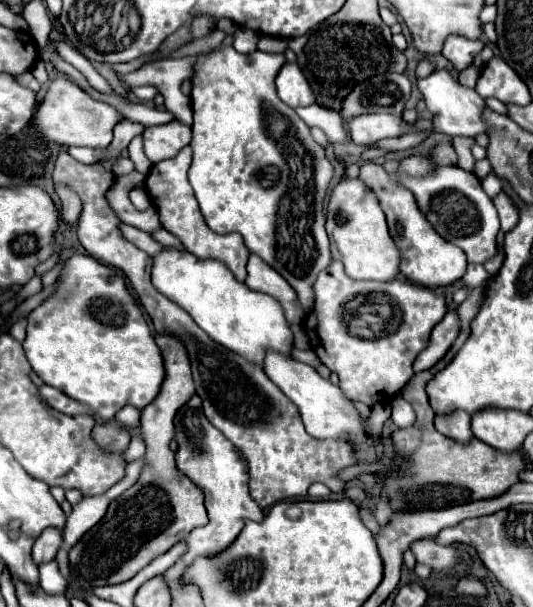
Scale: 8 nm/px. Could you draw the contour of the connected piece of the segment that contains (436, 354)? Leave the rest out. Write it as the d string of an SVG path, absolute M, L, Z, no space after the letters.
M450 309L444 319L432 329L430 335L430 343L428 347L416 357L414 361L414 371L426 371L430 369L436 361L440 361L444 357L444 353L452 347L452 343L456 341L456 337L460 335L462 325L460 325L460 317L454 309Z

